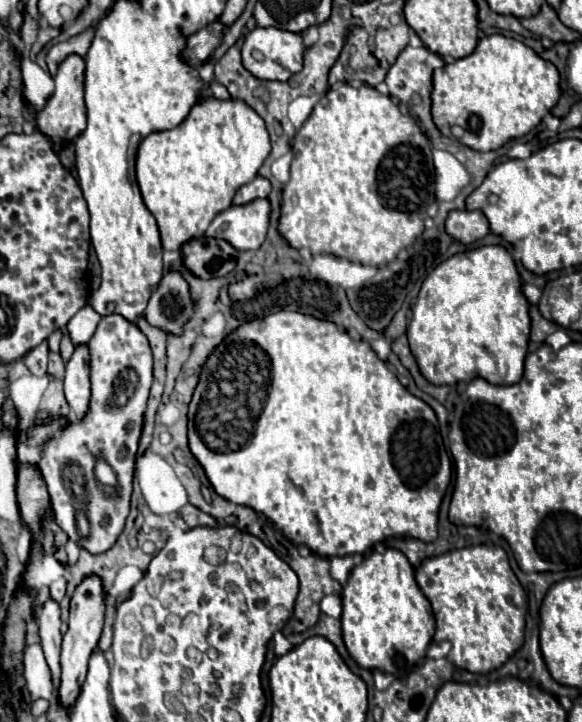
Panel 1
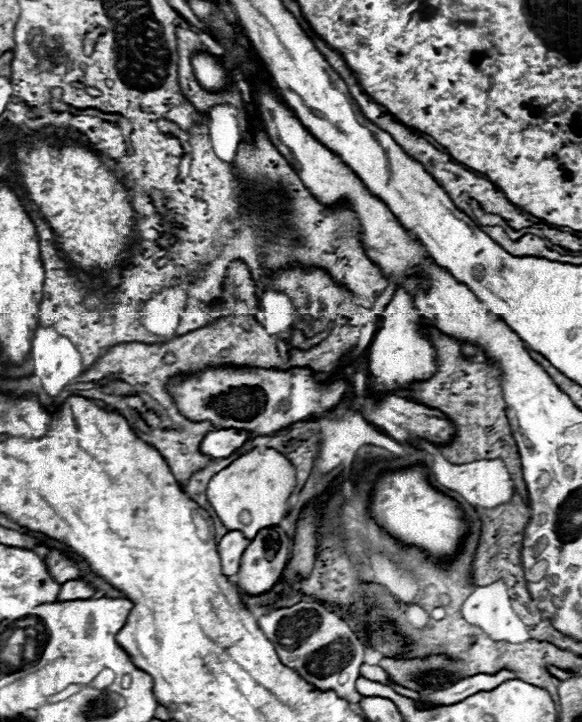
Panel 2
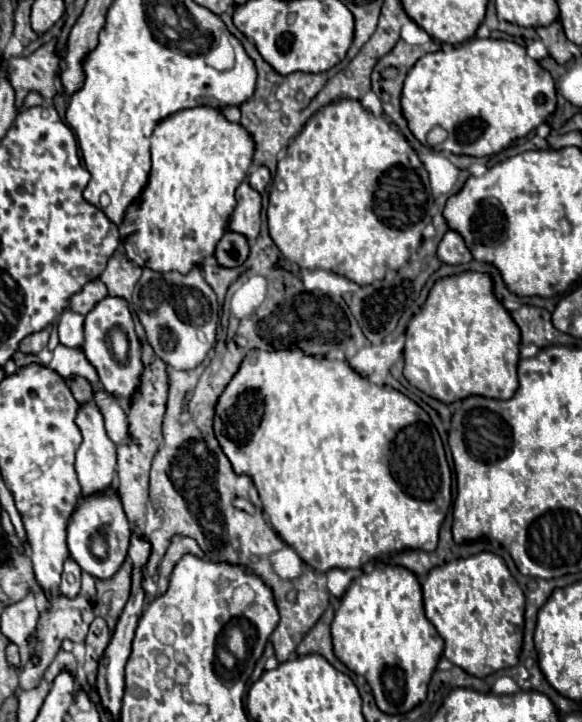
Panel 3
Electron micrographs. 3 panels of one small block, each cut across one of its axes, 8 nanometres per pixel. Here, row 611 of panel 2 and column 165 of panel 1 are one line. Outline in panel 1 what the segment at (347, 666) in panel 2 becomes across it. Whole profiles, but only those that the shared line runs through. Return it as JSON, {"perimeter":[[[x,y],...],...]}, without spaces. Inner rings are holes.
{"perimeter":[[[164,272],[162,284],[158,284],[158,292],[150,298],[150,304],[144,312],[144,318],[150,324],[180,334],[184,322],[192,316],[192,300],[188,292],[188,284],[178,272]]]}

